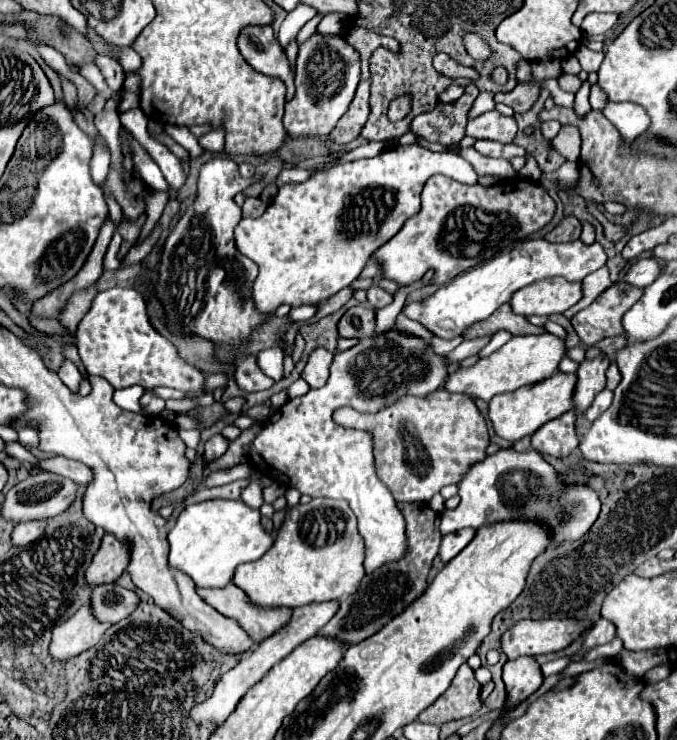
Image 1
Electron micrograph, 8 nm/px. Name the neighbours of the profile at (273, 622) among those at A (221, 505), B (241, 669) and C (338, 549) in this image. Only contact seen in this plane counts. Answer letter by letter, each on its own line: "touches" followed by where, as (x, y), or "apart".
A: touches (213, 587)
B: touches (277, 630)
C: touches (257, 604)

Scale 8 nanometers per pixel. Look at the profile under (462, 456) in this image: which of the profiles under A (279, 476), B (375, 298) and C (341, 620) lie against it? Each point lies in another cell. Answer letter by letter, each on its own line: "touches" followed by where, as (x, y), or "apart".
A: touches (371, 432)
B: apart
C: touches (412, 502)

